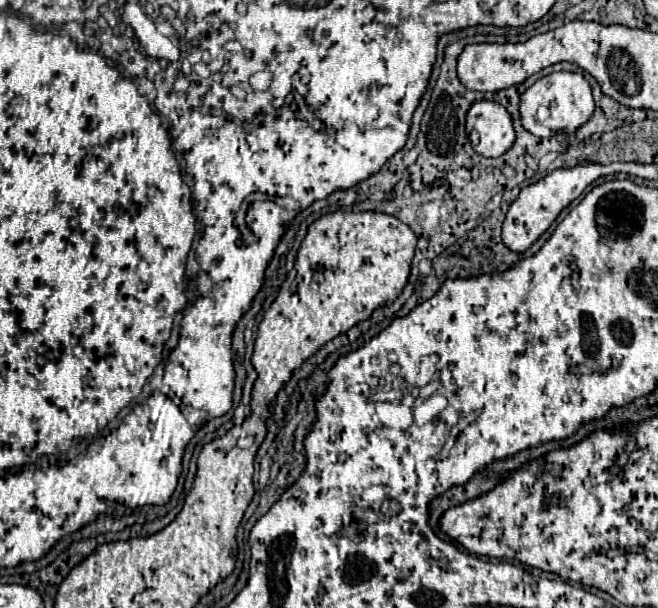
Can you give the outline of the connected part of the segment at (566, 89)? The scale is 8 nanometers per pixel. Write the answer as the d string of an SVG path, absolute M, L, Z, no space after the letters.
M554 72L530 86L522 96L520 96L520 116L522 116L522 126L538 136L538 138L550 138L558 132L574 134L580 126L584 126L594 114L594 98L590 84L586 78L578 72Z

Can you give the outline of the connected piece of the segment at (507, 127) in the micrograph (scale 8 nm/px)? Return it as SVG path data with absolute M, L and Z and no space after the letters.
M482 100L470 106L466 114L466 130L476 130L480 134L476 152L486 158L502 156L514 146L516 140L508 110L502 104L490 100Z

